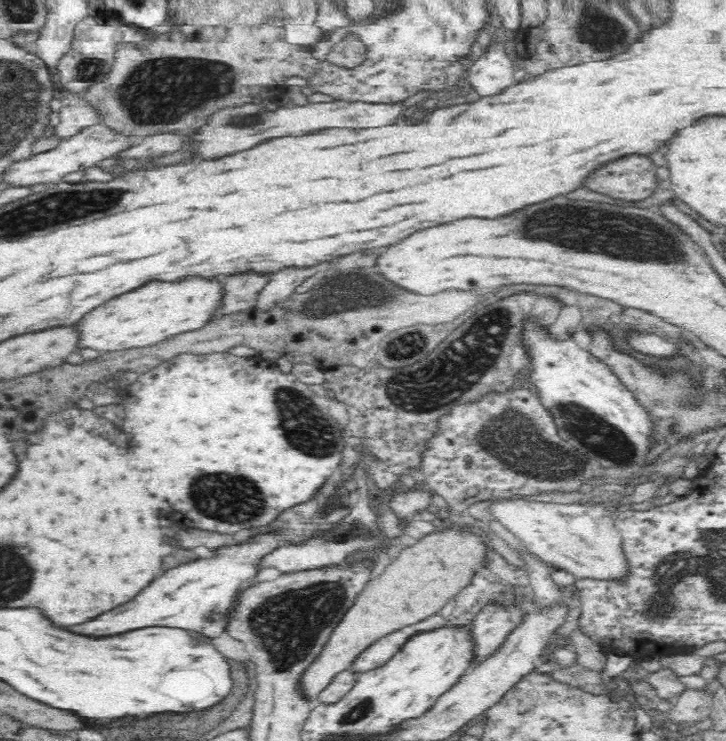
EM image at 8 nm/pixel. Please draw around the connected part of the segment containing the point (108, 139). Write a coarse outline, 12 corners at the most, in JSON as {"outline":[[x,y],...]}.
{"outline":[[106,123],[12,163],[13,187],[54,185],[130,147]]}

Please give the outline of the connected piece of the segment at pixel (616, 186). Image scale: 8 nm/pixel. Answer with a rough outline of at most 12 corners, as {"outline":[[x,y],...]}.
{"outline":[[624,156],[586,178],[586,188],[622,201],[657,189],[657,166]]}

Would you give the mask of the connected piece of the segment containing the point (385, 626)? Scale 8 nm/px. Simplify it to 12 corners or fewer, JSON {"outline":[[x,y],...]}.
{"outline":[[438,529],[369,579],[296,692],[322,690],[374,641],[438,612],[484,541]]}

